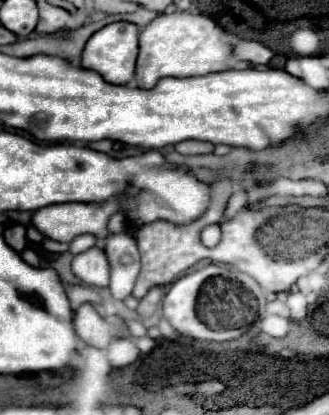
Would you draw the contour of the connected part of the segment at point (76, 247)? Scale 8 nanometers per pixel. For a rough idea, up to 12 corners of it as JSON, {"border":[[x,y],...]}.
{"border":[[77,235],[69,243],[73,255],[95,245],[93,235]]}

